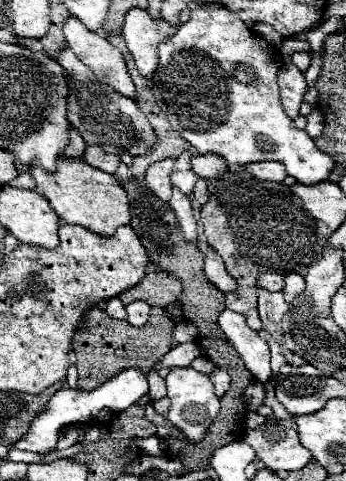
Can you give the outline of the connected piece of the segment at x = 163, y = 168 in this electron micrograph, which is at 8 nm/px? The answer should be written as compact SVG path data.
M168 157L164 161L152 163L146 171L146 185L158 195L162 201L170 201L172 195L172 185L170 185L170 173L174 169L174 159Z

